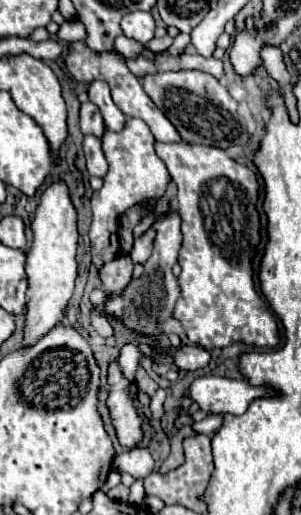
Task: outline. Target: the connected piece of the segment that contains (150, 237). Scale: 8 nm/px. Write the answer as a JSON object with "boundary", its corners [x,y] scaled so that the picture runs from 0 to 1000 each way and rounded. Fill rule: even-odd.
{"boundary":[[[495,441],[468,460],[449,464],[449,476],[442,476],[442,487],[435,487],[435,503],[449,511],[482,511],[488,499],[502,495],[502,487],[508,487],[508,468],[515,468],[515,445]]]}

